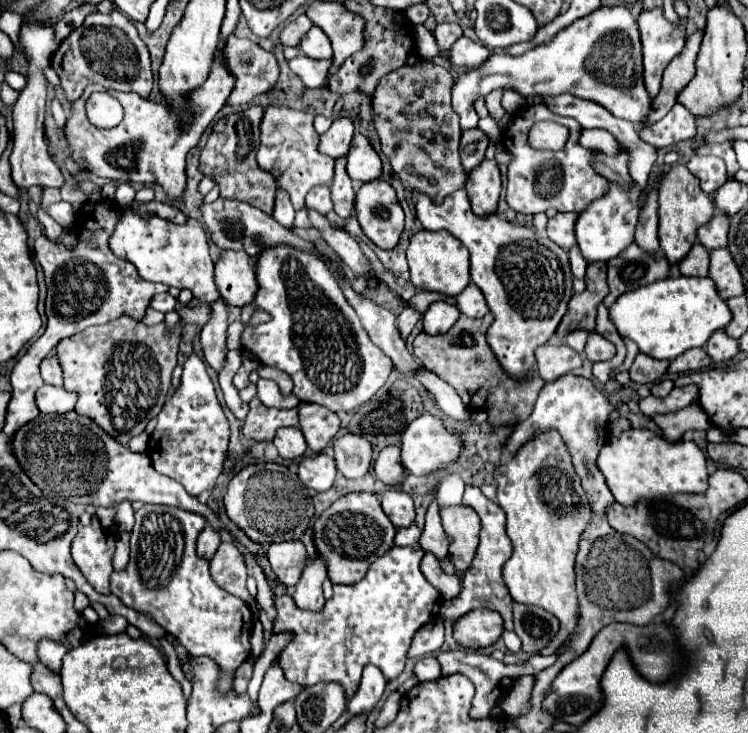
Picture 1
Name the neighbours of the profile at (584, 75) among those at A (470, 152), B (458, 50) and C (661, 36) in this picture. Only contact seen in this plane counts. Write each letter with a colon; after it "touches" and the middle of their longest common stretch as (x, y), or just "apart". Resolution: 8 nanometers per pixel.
A: touches (469, 127)
B: touches (480, 64)
C: touches (641, 60)

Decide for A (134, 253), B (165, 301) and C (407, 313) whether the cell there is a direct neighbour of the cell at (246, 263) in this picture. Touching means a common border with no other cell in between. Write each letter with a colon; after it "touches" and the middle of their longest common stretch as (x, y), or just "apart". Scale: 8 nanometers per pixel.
A: touches (213, 280)
B: apart
C: apart

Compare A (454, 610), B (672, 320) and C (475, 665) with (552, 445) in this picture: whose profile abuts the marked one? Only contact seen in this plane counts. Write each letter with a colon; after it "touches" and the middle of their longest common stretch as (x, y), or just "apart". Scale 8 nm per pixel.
A: touches (511, 553)
B: apart
C: touches (549, 654)

